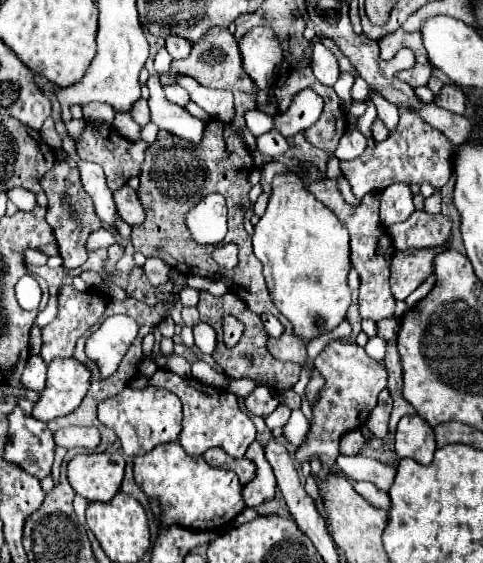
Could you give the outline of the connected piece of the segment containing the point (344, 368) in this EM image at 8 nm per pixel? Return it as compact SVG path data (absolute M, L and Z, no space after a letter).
M330 340L326 348L316 356L314 360L316 370L324 376L326 384L320 392L320 400L312 408L314 412L314 424L312 432L304 446L296 450L296 458L300 462L310 460L312 456L320 456L322 464L334 466L338 458L338 442L340 438L356 428L362 428L370 410L374 408L374 402L378 394L386 388L386 368L372 360L364 348L356 344L346 344L340 340Z

